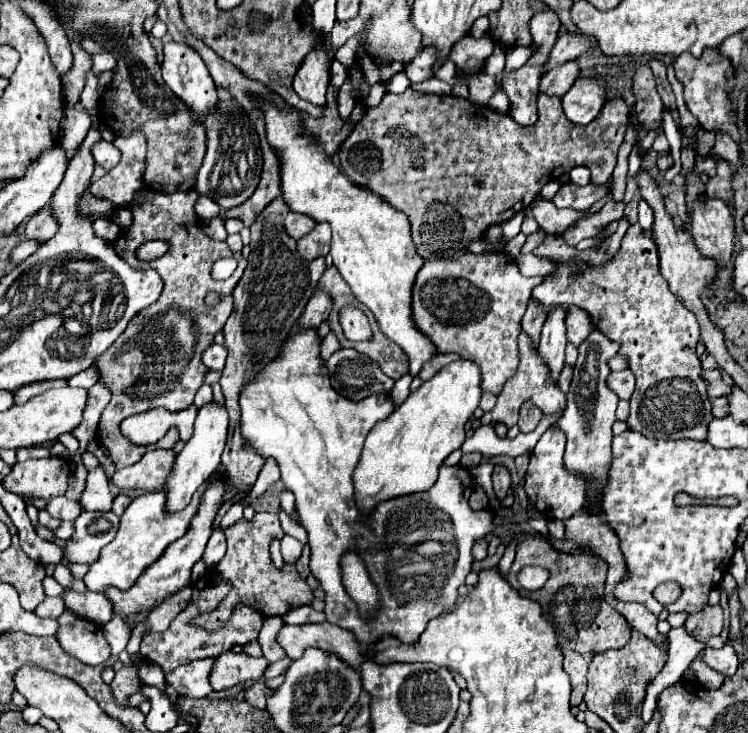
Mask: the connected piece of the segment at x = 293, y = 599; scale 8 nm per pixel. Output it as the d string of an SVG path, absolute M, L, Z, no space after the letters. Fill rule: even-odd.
M262 512L262 514L256 514L254 520L240 518L236 524L228 526L224 534L226 534L228 550L226 550L226 556L220 560L218 570L220 570L220 576L232 584L232 590L216 610L198 616L194 620L196 626L202 626L204 630L212 630L212 632L222 628L222 624L226 624L226 620L232 616L232 610L238 604L254 608L262 616L284 616L294 608L300 608L306 604L310 606L314 602L314 594L310 588L306 588L306 582L298 576L296 566L284 564L284 568L278 570L270 558L270 552L268 552L270 536L282 534L278 514Z

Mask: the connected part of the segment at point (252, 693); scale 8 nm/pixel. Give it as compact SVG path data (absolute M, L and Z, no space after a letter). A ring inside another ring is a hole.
M258 682L258 684L252 684L248 690L246 690L246 700L256 706L256 708L266 708L266 700L274 694L272 688L266 688L264 682Z

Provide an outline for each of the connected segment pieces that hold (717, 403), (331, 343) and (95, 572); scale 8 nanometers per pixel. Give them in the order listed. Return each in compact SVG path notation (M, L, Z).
M714 398L712 400L712 414L714 418L724 418L730 414L730 406L728 406L728 398Z
M328 332L328 336L322 340L322 358L328 360L330 354L336 352L336 350L340 350L340 342L338 342L334 332Z
M210 482L202 484L198 492L192 496L190 504L182 512L166 512L166 490L160 492L148 492L130 502L126 512L120 518L120 530L116 538L102 550L98 562L94 562L84 576L84 582L88 590L102 592L106 586L116 586L120 590L128 590L136 578L162 556L164 548L178 540L182 534L186 534L186 528L190 528L190 520L194 512L198 512L198 504L202 504L202 494L206 492Z

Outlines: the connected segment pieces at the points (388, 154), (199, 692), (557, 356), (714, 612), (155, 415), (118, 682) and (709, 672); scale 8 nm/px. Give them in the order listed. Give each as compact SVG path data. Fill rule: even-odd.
M406 90L402 94L392 94L392 92L386 92L382 102L374 108L370 108L366 112L366 116L356 124L356 128L352 130L352 134L344 140L344 144L340 146L340 164L344 168L344 172L348 174L348 178L354 182L354 184L360 184L360 186L368 186L372 192L380 194L388 204L392 204L394 208L402 210L408 220L410 220L410 226L412 226L412 240L416 244L416 250L420 256L424 256L426 260L438 260L438 258L454 258L454 252L464 252L468 248L470 242L474 240L480 240L484 236L484 232L494 226L494 224L502 224L506 220L510 220L516 212L522 212L524 208L530 206L532 200L536 200L536 196L540 194L542 186L550 180L556 180L560 178L562 174L568 174L574 166L586 166L592 174L590 182L592 184L606 184L608 178L612 176L614 172L614 166L616 166L616 152L624 140L624 134L628 130L628 106L624 102L622 96L614 96L610 100L606 100L606 104L602 106L600 114L586 126L580 126L580 124L570 124L570 120L566 120L564 112L562 112L562 102L560 98L556 96L538 96L538 120L536 124L532 126L520 126L516 124L508 114L498 114L494 112L492 108L488 106L480 106L480 104L472 104L470 100L466 98L460 98L460 96L446 96L446 94L422 94L422 92L414 92L414 90Z
M216 658L192 660L190 664L178 666L170 674L166 674L166 682L170 682L180 696L206 698L212 692L212 688L210 688L210 668L214 666L214 660Z
M558 306L548 312L546 324L544 324L542 336L540 336L540 346L538 346L538 352L540 352L542 360L548 364L554 380L558 380L558 374L564 368L566 314L568 314L566 306Z
M706 606L702 612L690 614L684 622L690 636L694 636L700 642L706 642L712 636L718 636L724 626L722 608L720 606Z
M196 406L177 413L164 407L146 410L122 421L122 435L133 444L148 446L161 439L171 426L176 426L180 430L180 440L186 442L192 436L196 412Z
M124 666L122 670L118 670L110 686L112 686L116 702L126 706L126 698L130 694L138 692L138 688L140 688L140 680L138 680L138 674L136 674L136 668L134 666Z
M698 654L698 656L692 660L692 664L688 666L688 670L682 674L682 678L690 678L692 674L694 674L694 676L700 680L700 684L702 684L704 688L708 688L708 690L720 688L720 686L722 686L722 680L724 680L722 674L714 672L714 670L702 660L702 654Z

